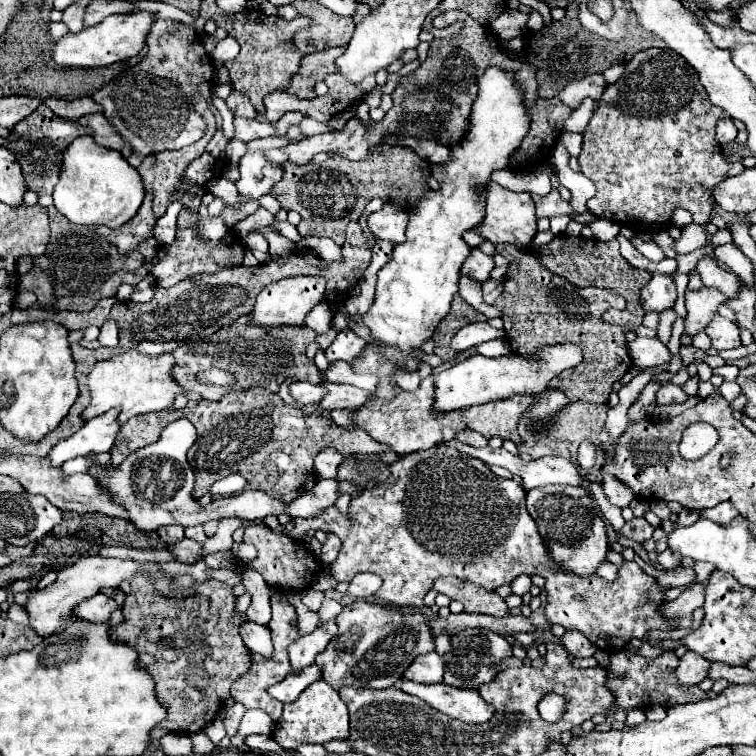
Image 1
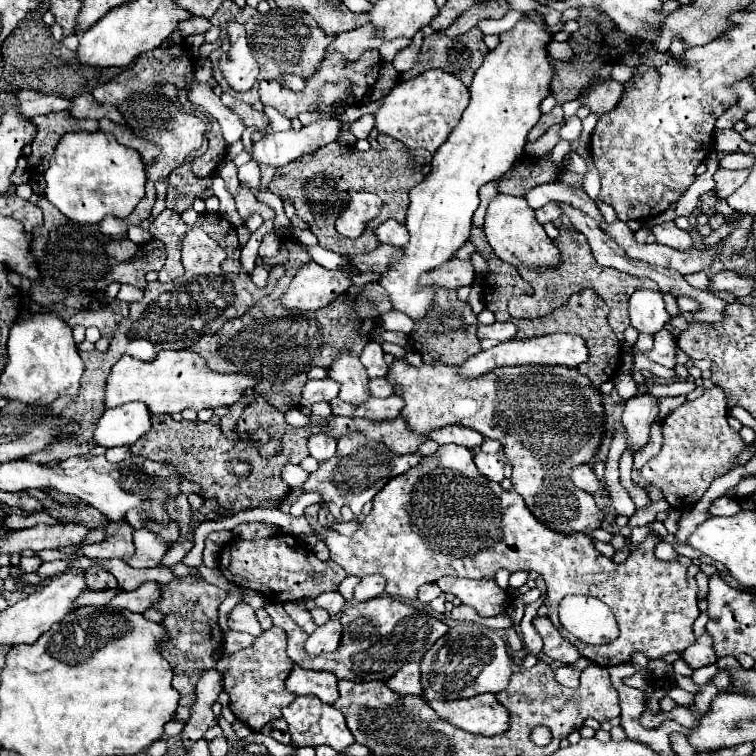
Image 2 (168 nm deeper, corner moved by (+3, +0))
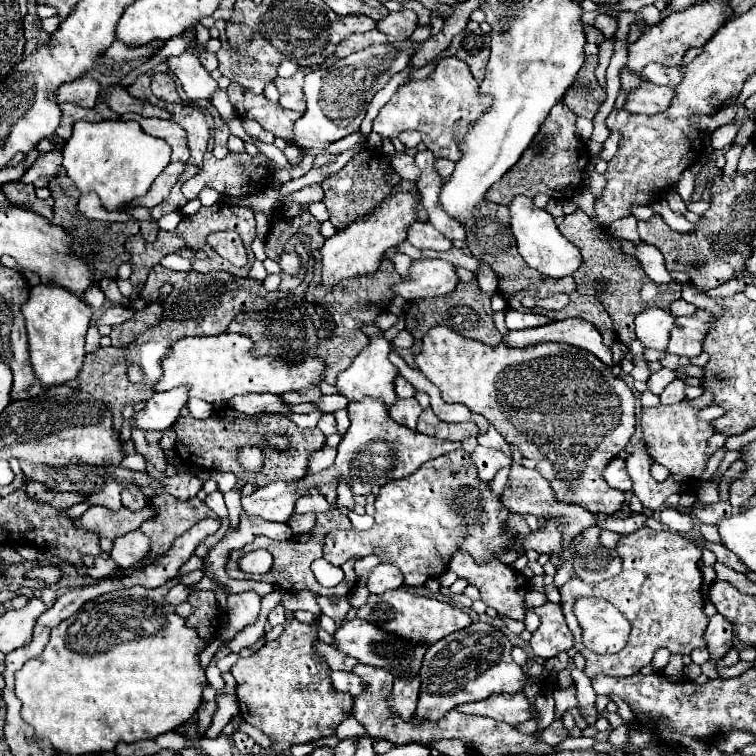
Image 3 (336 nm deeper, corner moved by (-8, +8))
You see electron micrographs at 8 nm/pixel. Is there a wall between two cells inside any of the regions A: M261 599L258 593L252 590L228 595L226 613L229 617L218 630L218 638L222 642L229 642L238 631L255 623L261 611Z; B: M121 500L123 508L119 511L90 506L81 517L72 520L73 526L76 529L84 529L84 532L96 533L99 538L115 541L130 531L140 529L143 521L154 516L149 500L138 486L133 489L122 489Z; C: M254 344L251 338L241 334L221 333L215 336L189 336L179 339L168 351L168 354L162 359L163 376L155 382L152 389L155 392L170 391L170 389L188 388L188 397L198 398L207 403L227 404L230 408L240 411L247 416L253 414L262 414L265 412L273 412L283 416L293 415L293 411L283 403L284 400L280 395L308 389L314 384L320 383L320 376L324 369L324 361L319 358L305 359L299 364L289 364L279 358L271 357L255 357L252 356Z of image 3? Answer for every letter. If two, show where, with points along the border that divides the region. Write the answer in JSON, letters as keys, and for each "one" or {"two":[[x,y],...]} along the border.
{"A":"one","B":{"two":[[148,504],[138,511],[132,511],[126,507],[123,508]]},"C":{"two":[[279,396],[272,393],[246,393],[235,395],[225,403]]}}

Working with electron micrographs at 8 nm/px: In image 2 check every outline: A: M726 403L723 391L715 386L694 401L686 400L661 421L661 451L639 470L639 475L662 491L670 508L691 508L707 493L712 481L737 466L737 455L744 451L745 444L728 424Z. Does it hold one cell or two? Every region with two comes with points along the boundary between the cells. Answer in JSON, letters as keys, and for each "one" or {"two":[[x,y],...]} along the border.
{"A":"one"}

